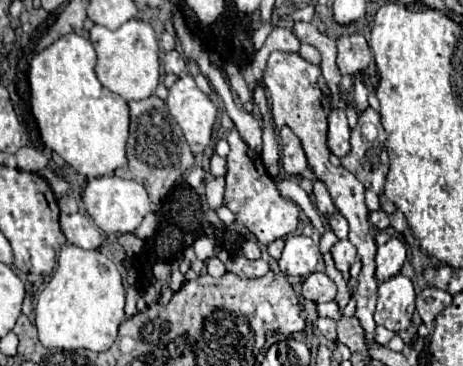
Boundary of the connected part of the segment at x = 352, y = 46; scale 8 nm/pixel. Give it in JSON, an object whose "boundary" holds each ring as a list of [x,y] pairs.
{"boundary":[[[355,33],[349,37],[337,39],[337,67],[341,71],[341,95],[347,98],[350,92],[354,77],[357,73],[365,71],[371,63],[373,55],[363,35]]]}

